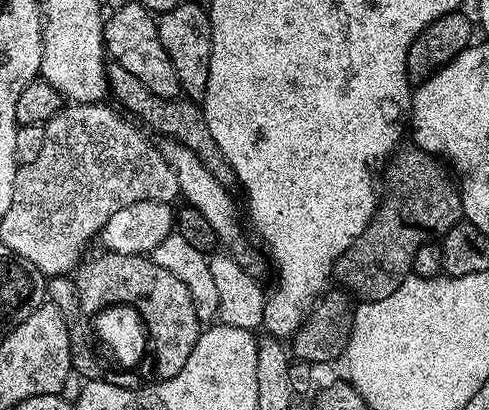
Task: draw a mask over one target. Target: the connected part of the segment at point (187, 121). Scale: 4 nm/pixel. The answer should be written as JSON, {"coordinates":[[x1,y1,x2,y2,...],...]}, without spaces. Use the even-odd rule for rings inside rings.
{"coordinates":[[115,64,109,65,107,72,111,97,113,99,116,97,115,105,121,111,127,112,133,119,141,118,142,121,149,122,158,133,164,134,160,136,180,142,190,152,194,152,194,156,198,156,198,160,210,170,210,176,214,176,214,180,228,184,236,182,236,174,233,170,229,170,226,156,222,156,218,144,214,144,214,136,210,136,210,128,204,119,203,109,195,101,185,100,183,97,159,98,154,96,146,88,146,84,142,84,142,80,130,76,126,68]]}

